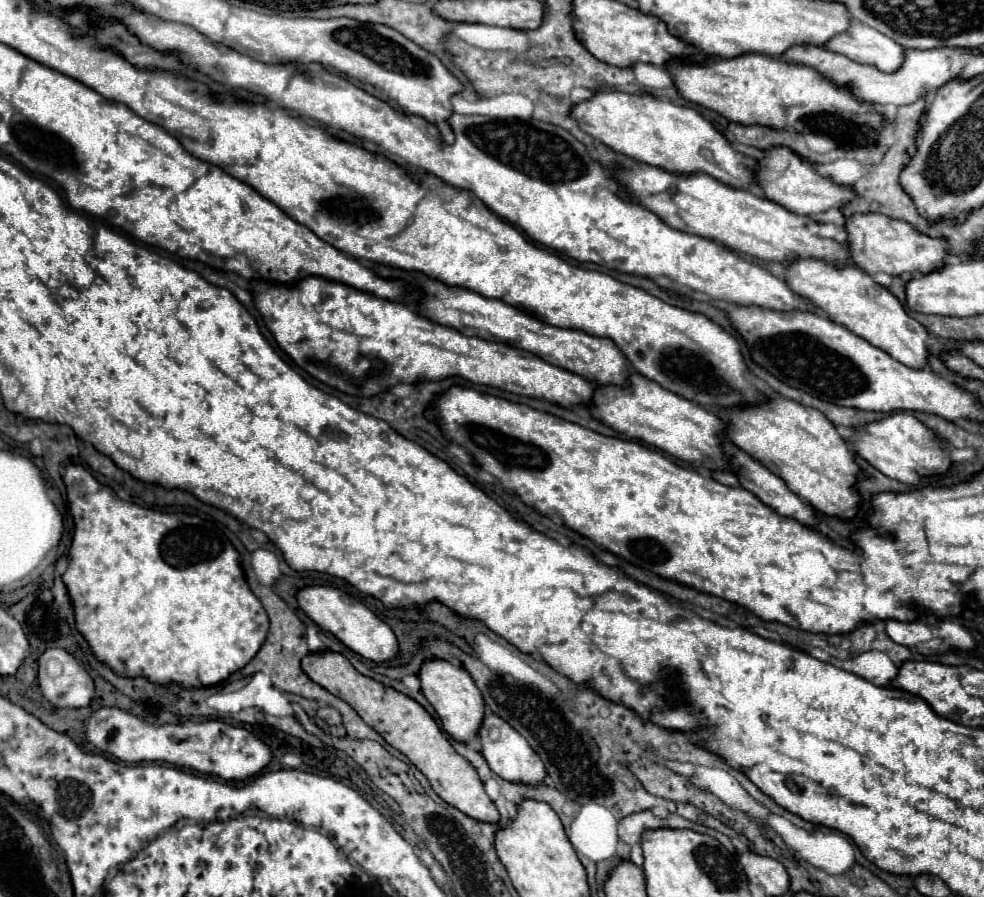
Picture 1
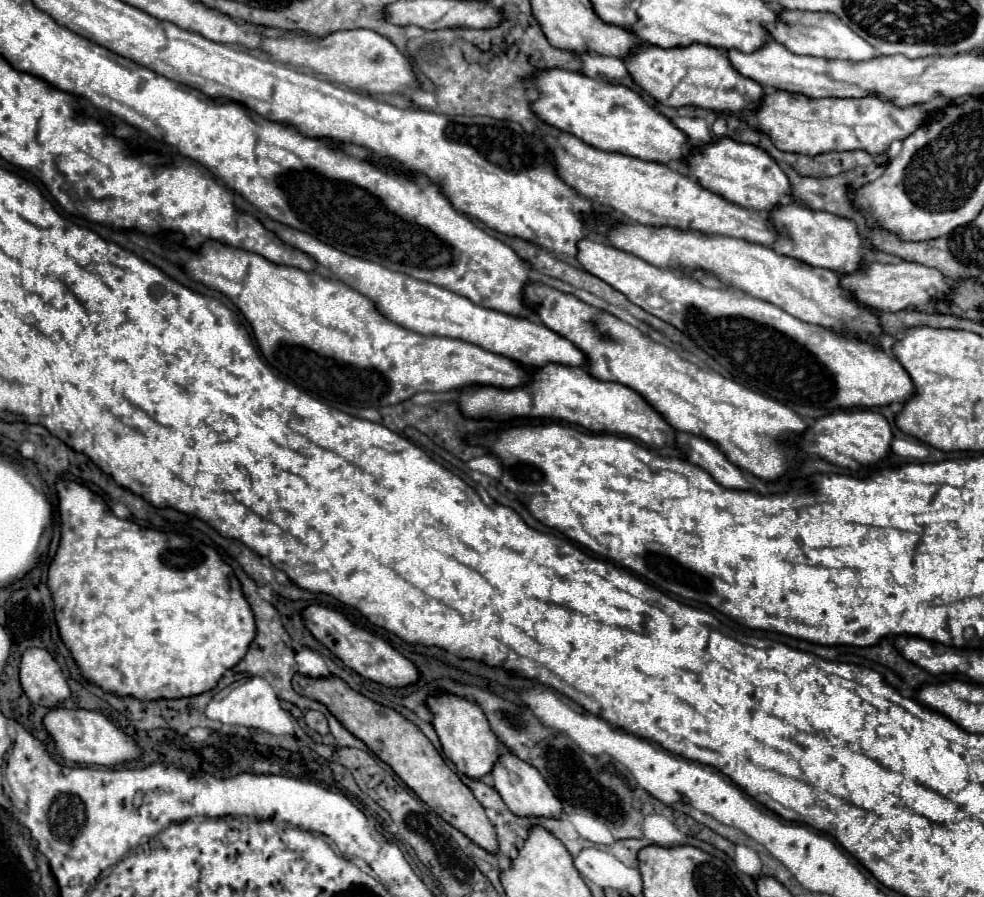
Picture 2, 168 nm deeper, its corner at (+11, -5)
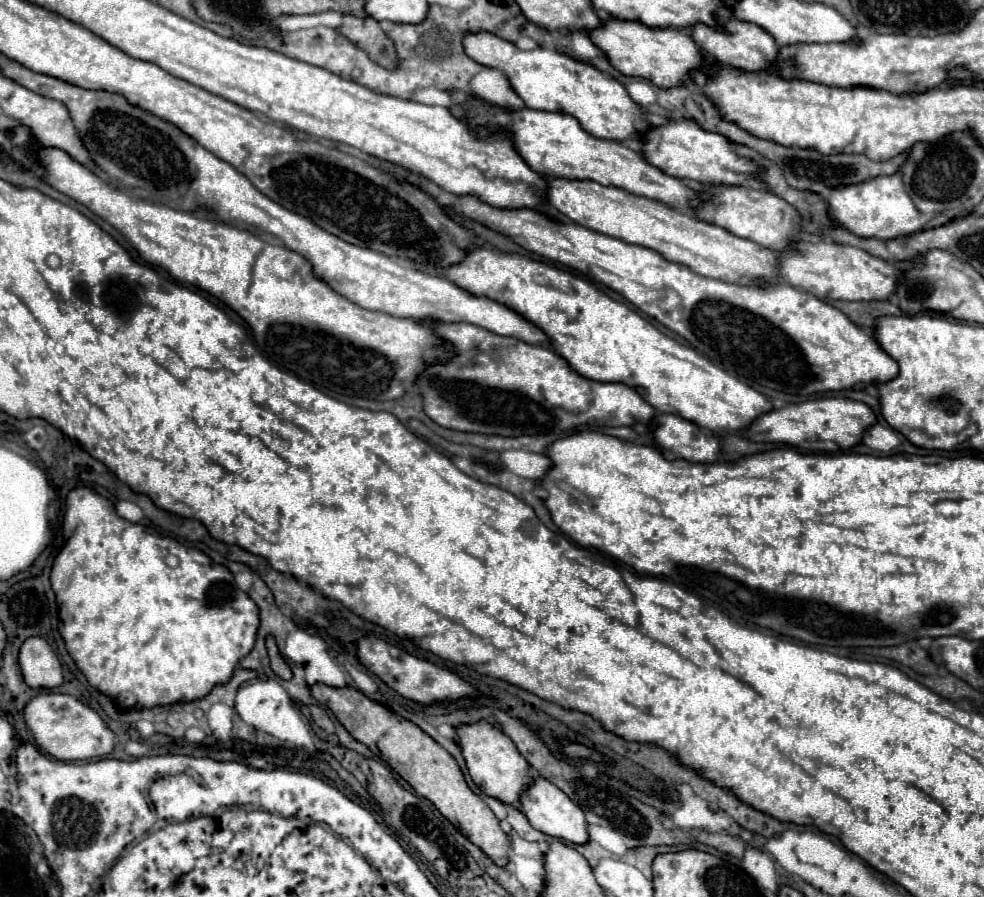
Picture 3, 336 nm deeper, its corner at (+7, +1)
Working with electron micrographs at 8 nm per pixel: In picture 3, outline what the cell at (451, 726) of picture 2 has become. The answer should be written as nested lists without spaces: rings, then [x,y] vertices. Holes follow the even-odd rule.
[[[480,720],[472,726],[458,726],[458,744],[462,748],[466,766],[470,770],[470,776],[474,784],[488,796],[500,800],[502,804],[518,804],[520,796],[528,790],[528,786],[534,782],[534,776],[530,772],[530,764],[526,758],[516,750],[514,742],[500,730],[496,730],[492,724]]]

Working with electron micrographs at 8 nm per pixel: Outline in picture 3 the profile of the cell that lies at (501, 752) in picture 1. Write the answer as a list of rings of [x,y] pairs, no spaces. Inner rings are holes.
[[[536,778],[534,784],[528,788],[528,792],[522,796],[522,812],[536,830],[552,838],[562,838],[564,842],[570,844],[588,842],[588,822],[584,818],[584,812],[562,790],[552,786],[546,778]]]

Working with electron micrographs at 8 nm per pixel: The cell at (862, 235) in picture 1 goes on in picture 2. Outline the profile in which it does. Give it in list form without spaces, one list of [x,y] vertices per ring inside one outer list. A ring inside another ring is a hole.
[[[780,204],[776,212],[770,214],[772,224],[776,226],[780,240],[772,246],[778,254],[798,258],[810,266],[820,266],[834,270],[838,274],[852,274],[866,264],[866,254],[874,252],[876,248],[870,244],[868,238],[858,234],[856,222],[840,216],[832,216],[830,212],[816,212],[798,204]]]

